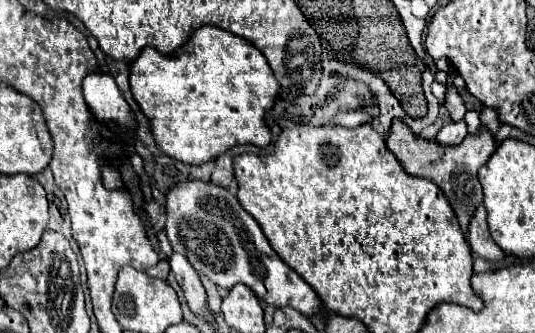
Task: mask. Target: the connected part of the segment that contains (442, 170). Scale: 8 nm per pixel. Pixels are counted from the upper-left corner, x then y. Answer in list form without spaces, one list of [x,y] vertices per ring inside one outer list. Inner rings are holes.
[[[395,120],[391,126],[391,132],[387,136],[387,146],[395,154],[395,158],[399,160],[399,164],[403,166],[403,170],[407,174],[431,180],[443,190],[445,198],[449,200],[449,204],[455,212],[455,218],[457,218],[463,234],[467,236],[467,228],[473,218],[473,212],[483,202],[483,190],[477,180],[477,170],[491,158],[491,154],[497,148],[493,134],[487,132],[485,128],[479,128],[479,132],[475,136],[467,136],[459,146],[443,146],[443,144],[435,144],[433,140],[427,142],[427,140],[415,136],[401,120]]]

